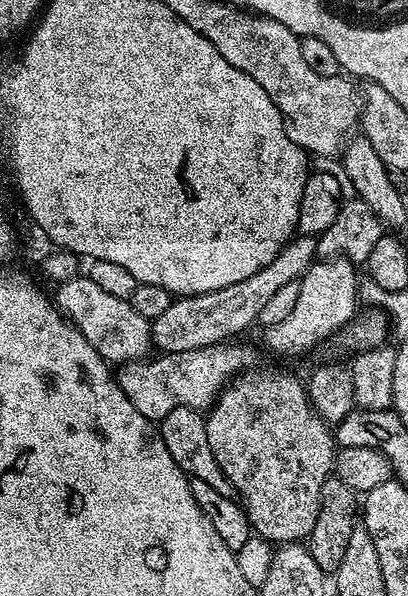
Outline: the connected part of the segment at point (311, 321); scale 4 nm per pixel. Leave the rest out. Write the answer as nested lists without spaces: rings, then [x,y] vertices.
[[[347,258],[316,260],[298,281],[301,296],[297,296],[293,313],[283,323],[266,327],[268,348],[280,350],[283,354],[295,354],[313,345],[318,338],[330,339],[338,334],[357,314],[355,306],[361,278],[355,275],[355,270],[356,263]]]

